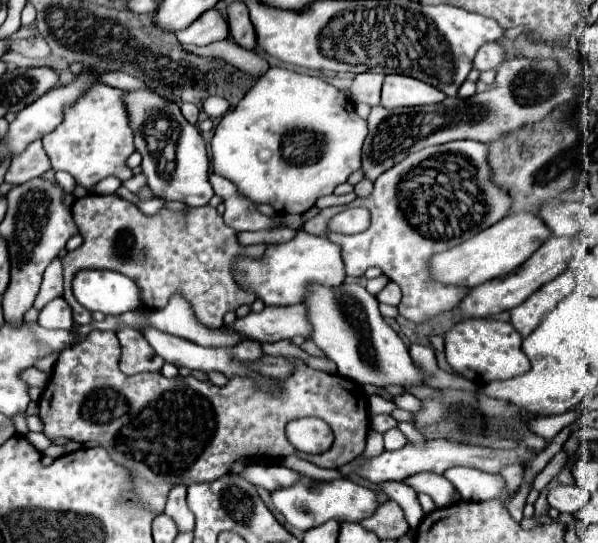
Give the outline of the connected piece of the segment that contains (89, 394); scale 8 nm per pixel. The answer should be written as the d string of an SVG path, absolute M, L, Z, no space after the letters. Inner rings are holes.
M94 329L89 336L66 348L59 354L53 376L49 378L41 398L39 398L39 416L45 424L45 434L54 439L58 436L75 440L79 444L99 442L107 448L109 456L133 472L137 496L143 498L143 504L161 514L167 502L167 494L175 484L193 484L193 482L211 482L231 472L231 466L241 456L249 458L285 458L297 454L321 468L339 468L365 450L367 440L367 400L359 384L353 384L347 378L327 374L321 370L309 368L301 358L289 358L293 372L287 378L277 380L277 392L265 392L251 378L229 378L225 386L215 386L211 382L201 382L195 376L187 378L165 378L161 372L143 372L139 376L125 376L119 370L119 340L111 330ZM303 416L315 416L325 420L333 434L333 446L323 454L305 454L297 452L285 436L285 424Z

